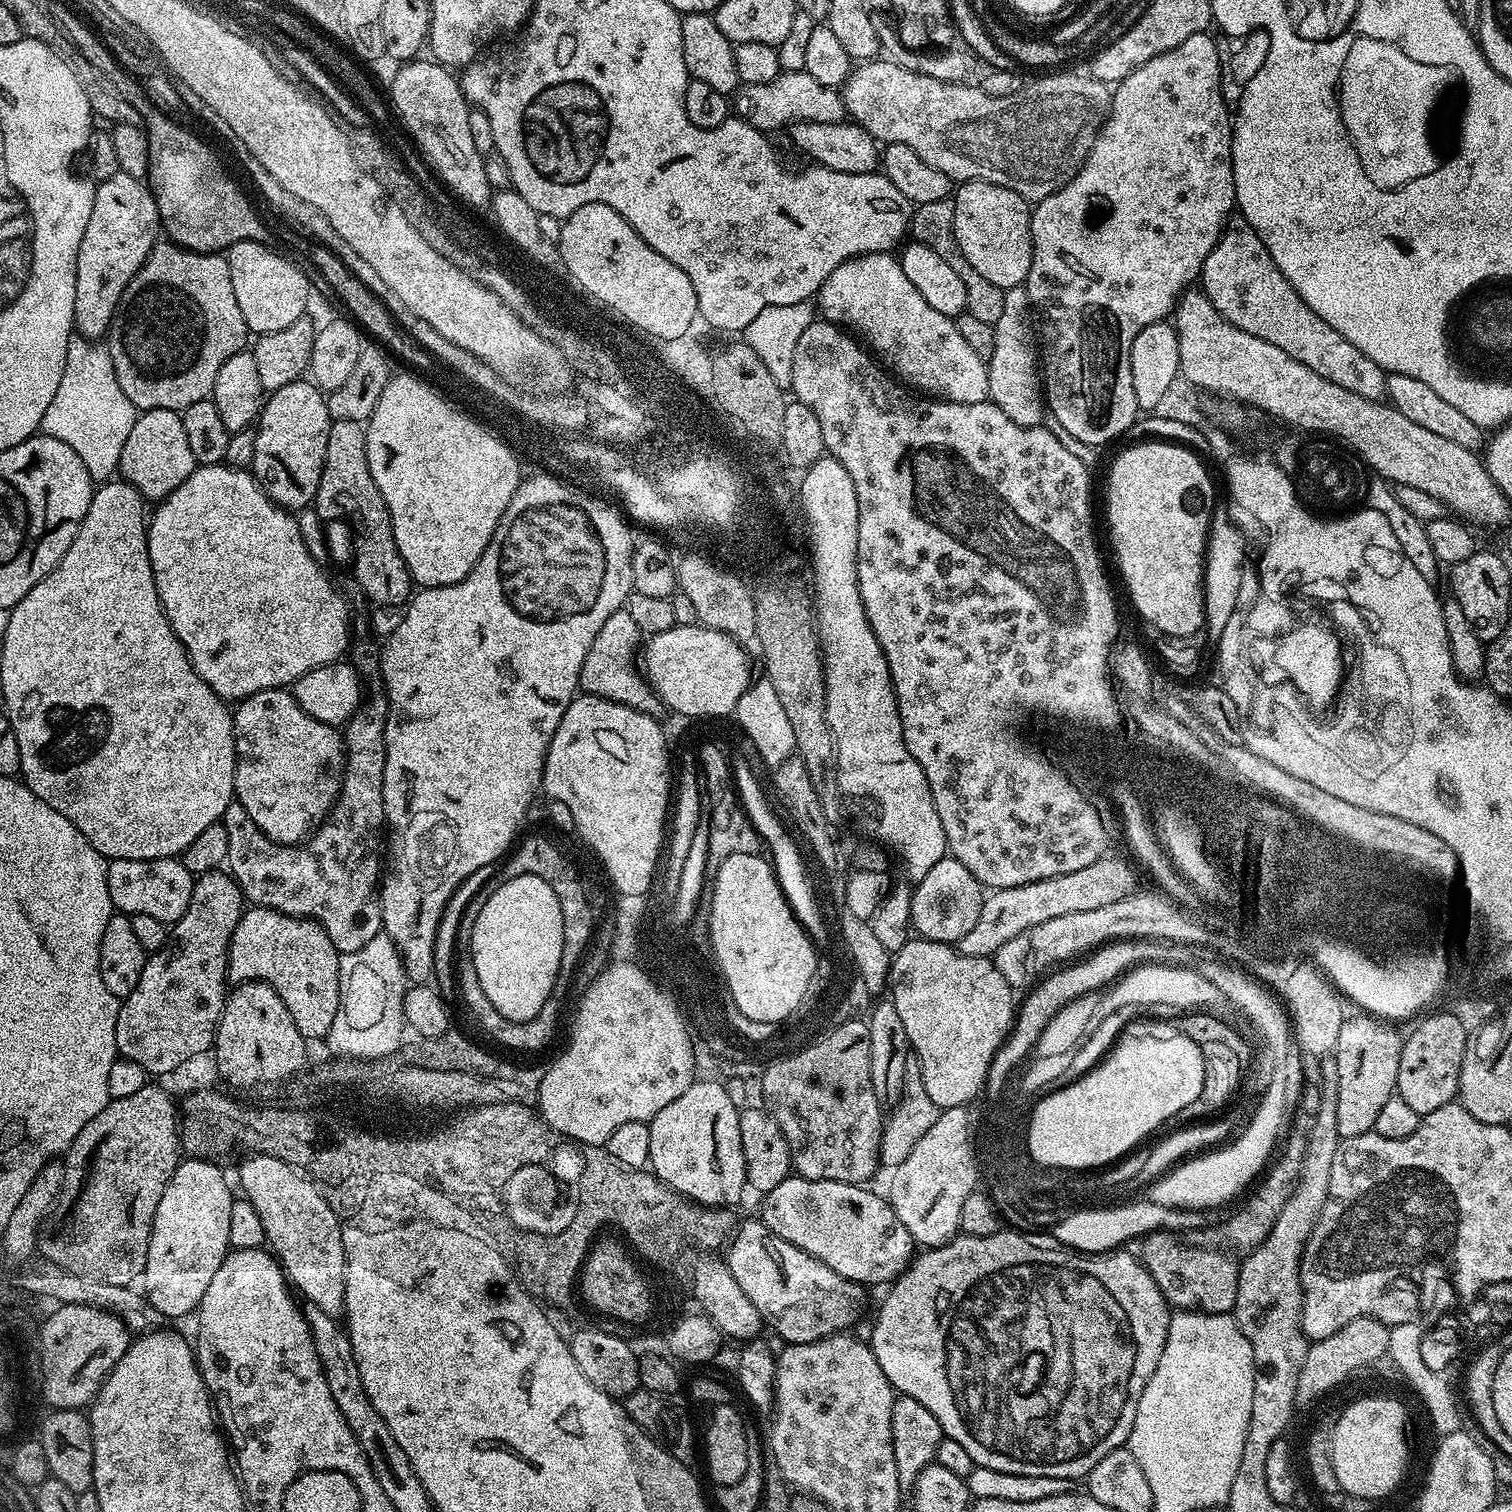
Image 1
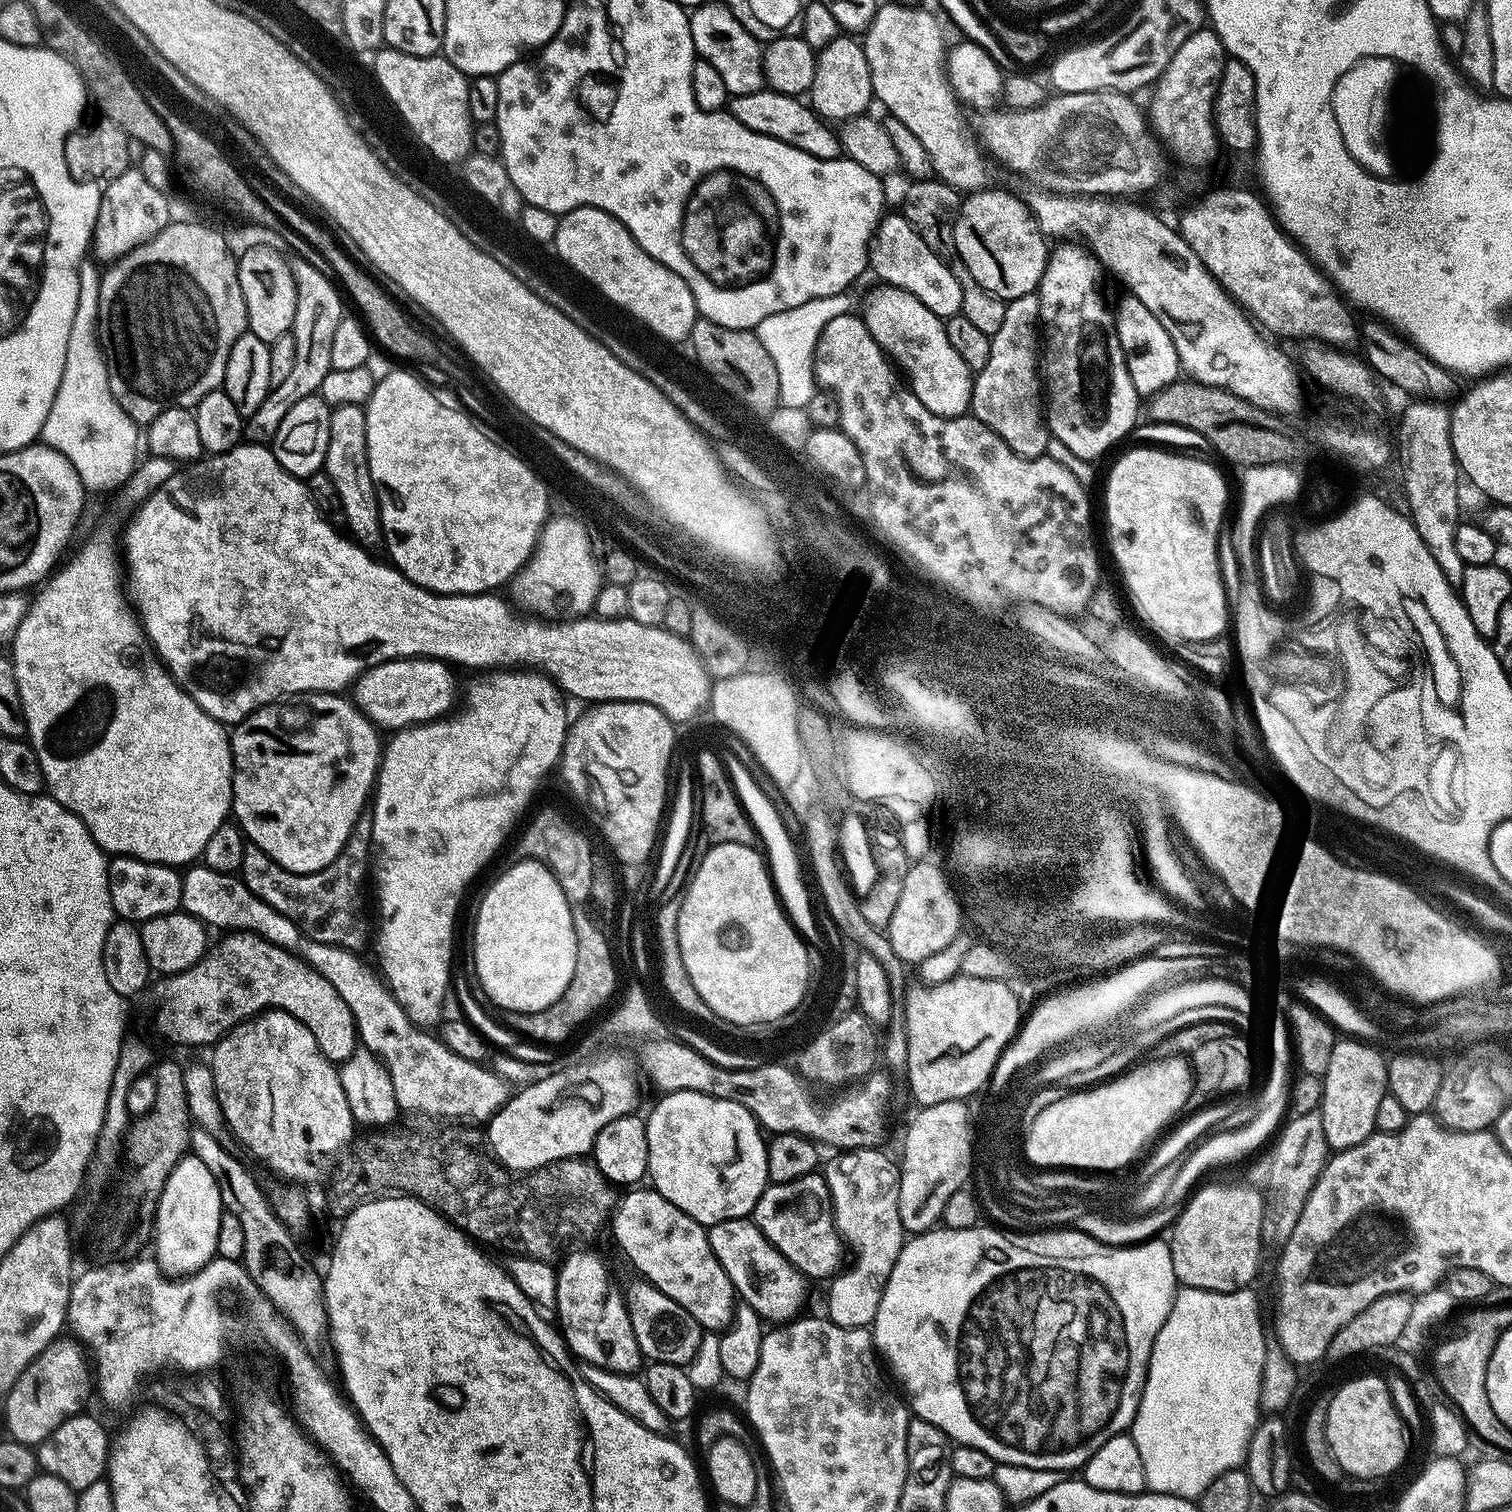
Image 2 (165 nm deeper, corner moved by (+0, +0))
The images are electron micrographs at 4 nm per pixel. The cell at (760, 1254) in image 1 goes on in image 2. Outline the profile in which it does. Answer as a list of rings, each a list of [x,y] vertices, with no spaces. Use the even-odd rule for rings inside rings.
[[[751,1219],[727,1220],[711,1225],[707,1229],[710,1246],[718,1262],[735,1288],[735,1295],[768,1322],[791,1322],[801,1315],[800,1307],[808,1296],[808,1284],[803,1272],[799,1272],[787,1258],[762,1234],[762,1230]]]

